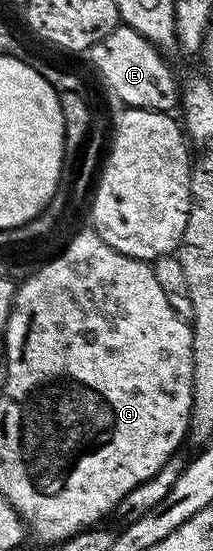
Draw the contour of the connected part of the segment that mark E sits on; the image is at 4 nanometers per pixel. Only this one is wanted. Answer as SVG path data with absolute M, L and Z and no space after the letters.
M123 24L116 26L102 40L98 40L86 51L108 90L133 110L163 110L172 112L178 106L178 74L168 67L163 53L152 42L147 42L138 32Z

